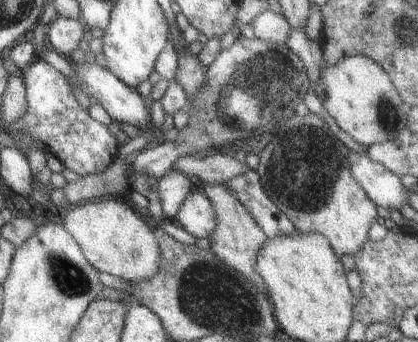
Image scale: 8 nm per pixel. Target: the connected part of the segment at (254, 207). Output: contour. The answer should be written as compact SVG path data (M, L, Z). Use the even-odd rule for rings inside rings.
M255 170L242 172L226 182L226 188L250 212L252 220L268 240L274 236L292 236L294 226L266 196Z

